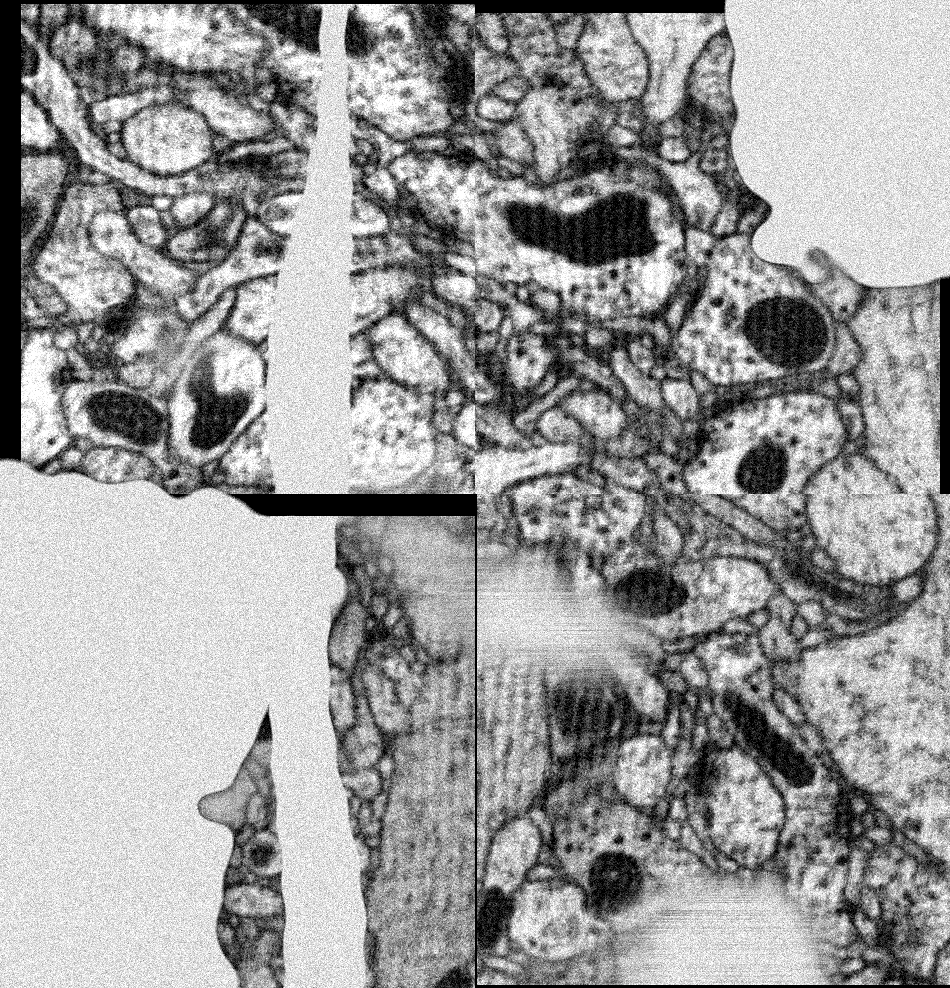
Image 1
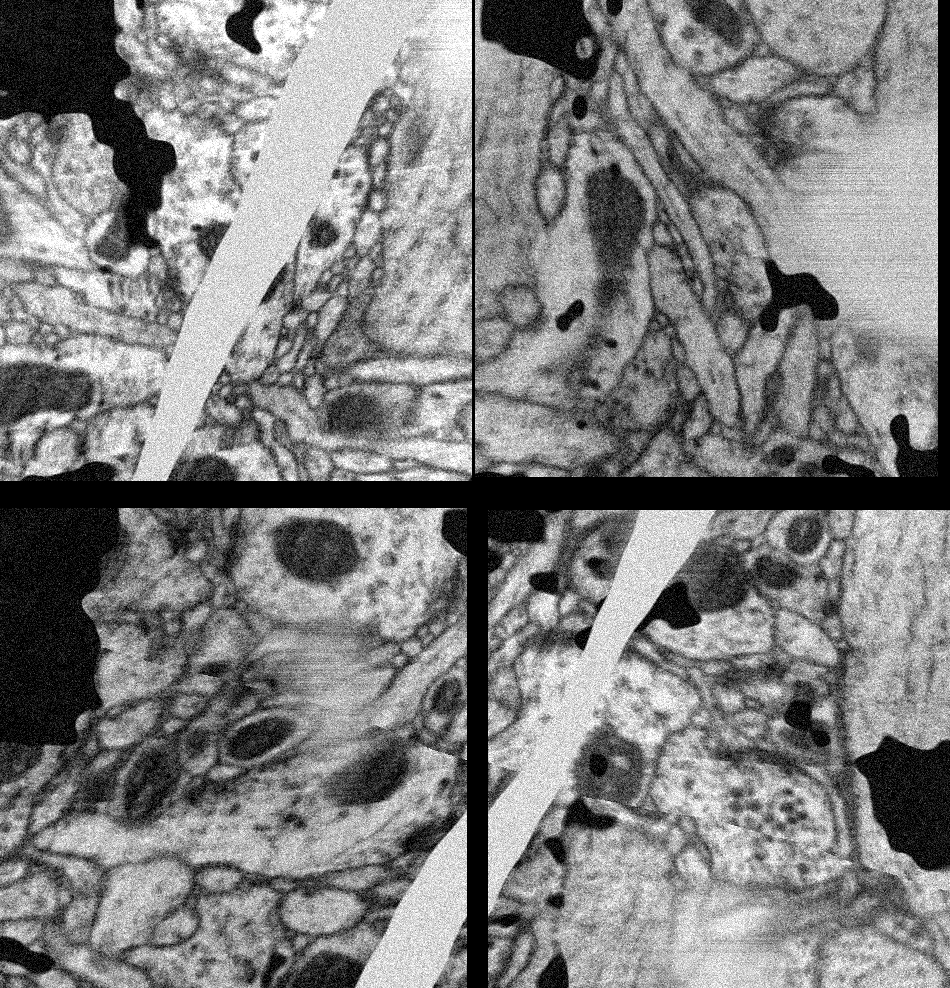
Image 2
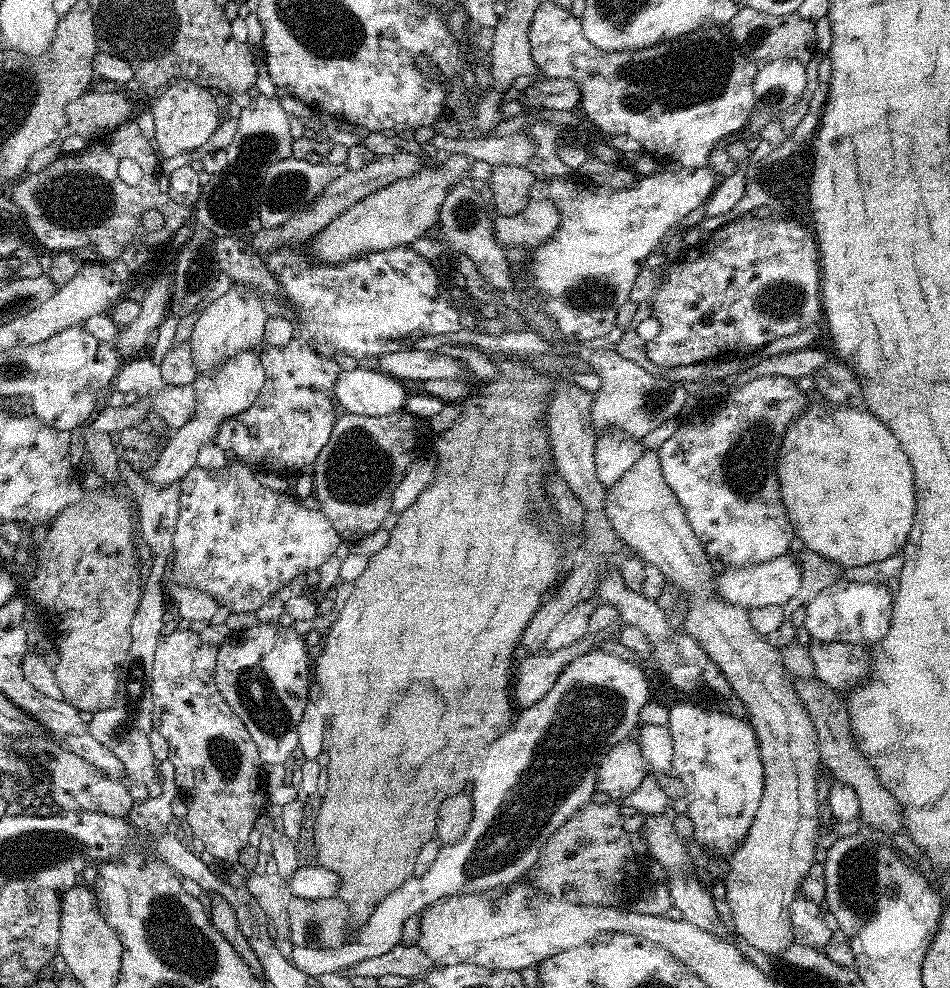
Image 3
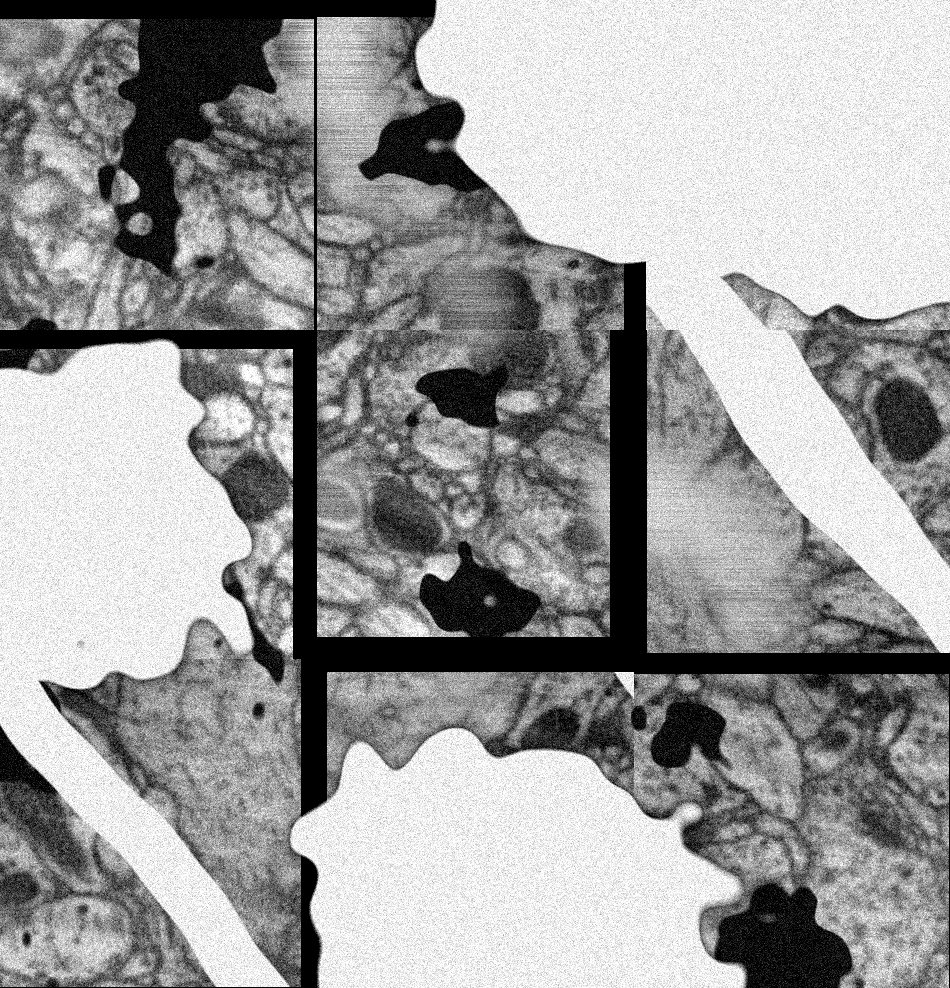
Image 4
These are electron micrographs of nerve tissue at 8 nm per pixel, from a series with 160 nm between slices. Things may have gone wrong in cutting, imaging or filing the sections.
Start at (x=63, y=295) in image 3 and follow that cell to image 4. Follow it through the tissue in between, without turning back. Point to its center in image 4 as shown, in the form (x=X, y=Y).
(x=584, y=632)

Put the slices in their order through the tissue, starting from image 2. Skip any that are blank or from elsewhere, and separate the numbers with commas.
2, 3, 4, 1

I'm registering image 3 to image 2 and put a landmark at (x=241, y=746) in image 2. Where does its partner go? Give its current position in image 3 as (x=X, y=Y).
(x=264, y=206)

